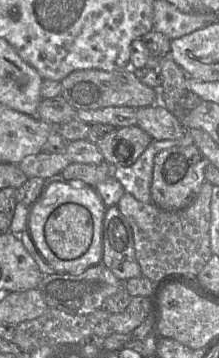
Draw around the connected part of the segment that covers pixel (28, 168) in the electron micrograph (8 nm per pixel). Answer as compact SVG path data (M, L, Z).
M40 152L36 155L27 156L19 164L21 171L28 177L50 178L61 172L72 161L63 153Z

